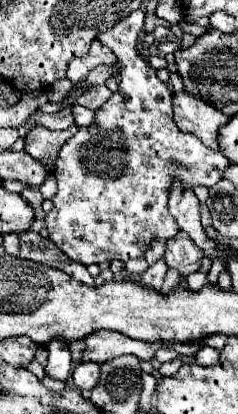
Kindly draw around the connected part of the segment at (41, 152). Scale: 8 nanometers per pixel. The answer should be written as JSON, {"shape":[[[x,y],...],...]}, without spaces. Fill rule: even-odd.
{"shape":[[[35,126],[25,136],[25,152],[29,156],[33,156],[35,160],[41,160],[41,162],[53,166],[63,140],[71,138],[75,132],[77,132],[77,126],[71,126],[69,130],[63,130],[63,132],[53,132],[43,126]]]}

